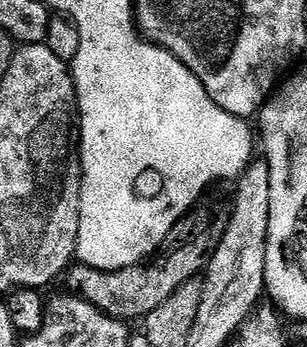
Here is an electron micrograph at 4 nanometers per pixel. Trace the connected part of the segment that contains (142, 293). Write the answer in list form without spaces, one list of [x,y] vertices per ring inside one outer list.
[[[201,203],[181,218],[171,238],[164,241],[163,248],[155,256],[134,266],[105,270],[91,268],[82,263],[69,267],[66,273],[67,291],[90,302],[107,316],[125,322],[143,321],[149,316],[178,286],[188,280],[195,280],[208,267],[208,260],[216,253],[217,246],[222,242],[222,234],[226,232],[230,208],[227,203]]]

